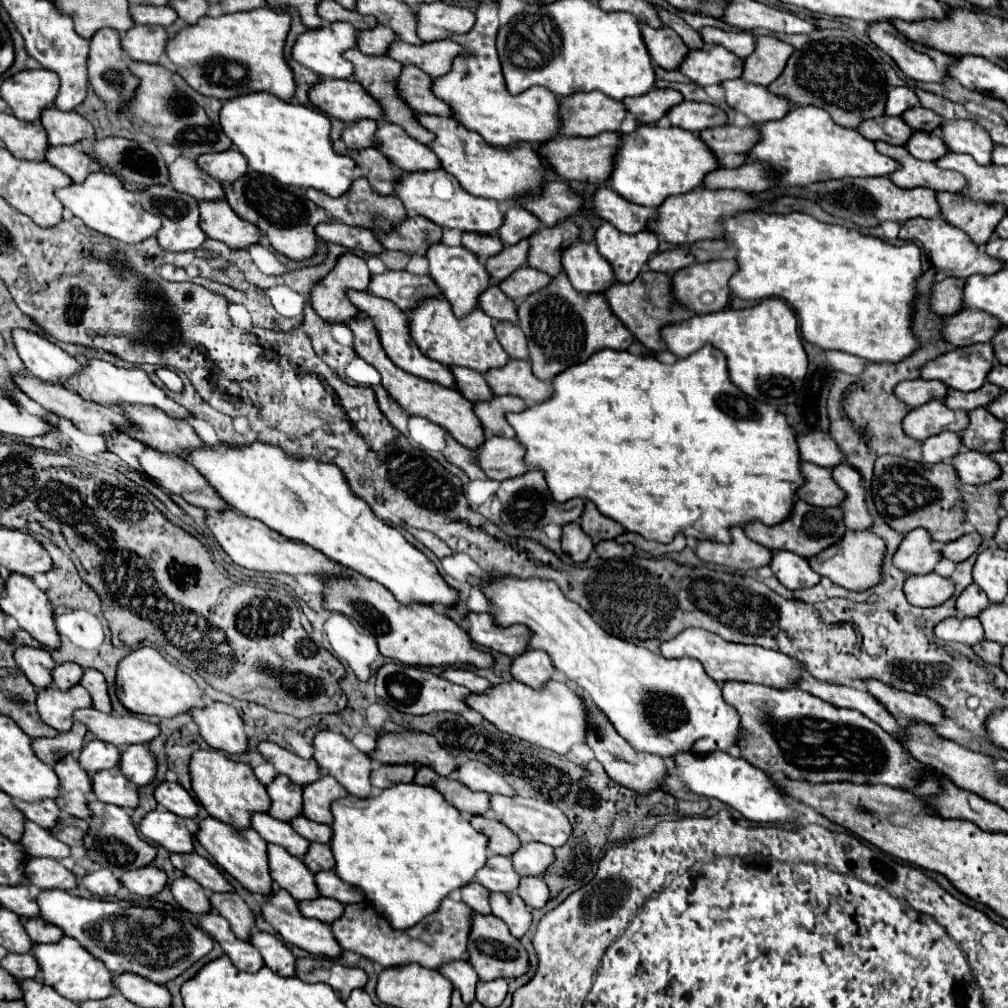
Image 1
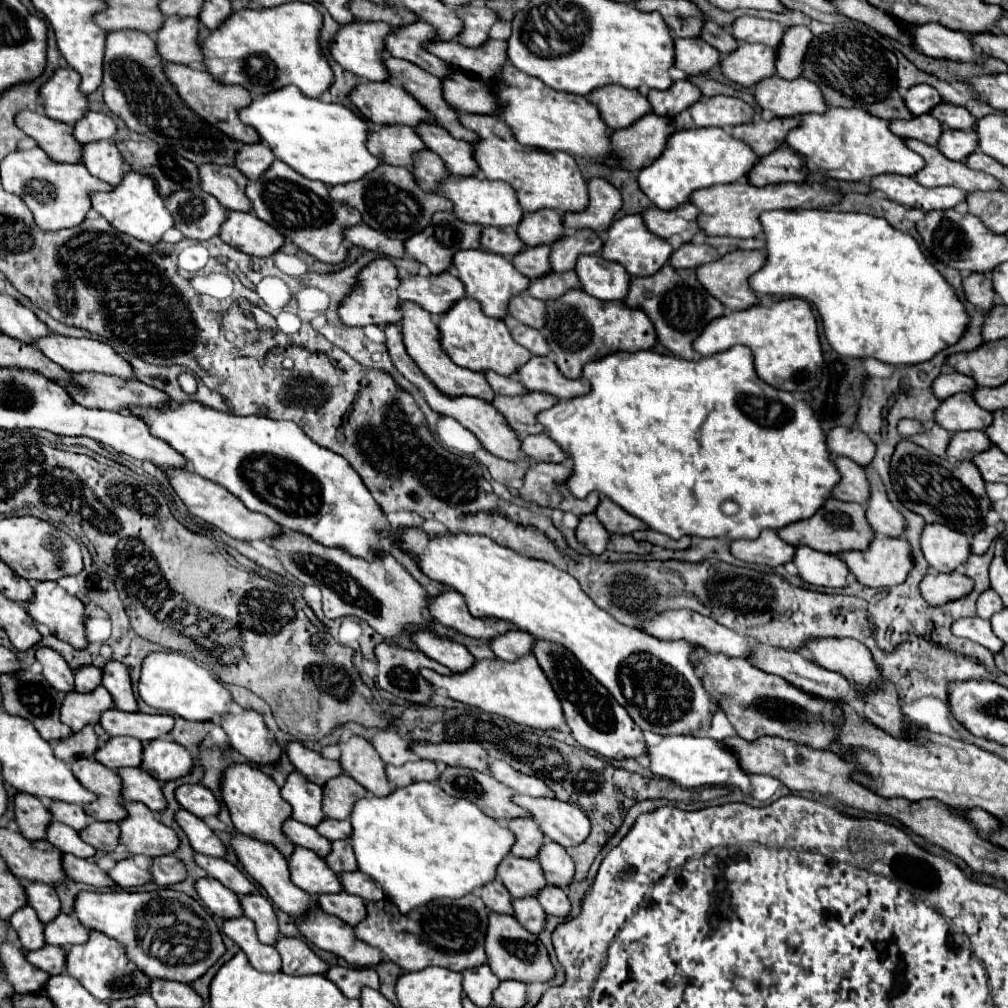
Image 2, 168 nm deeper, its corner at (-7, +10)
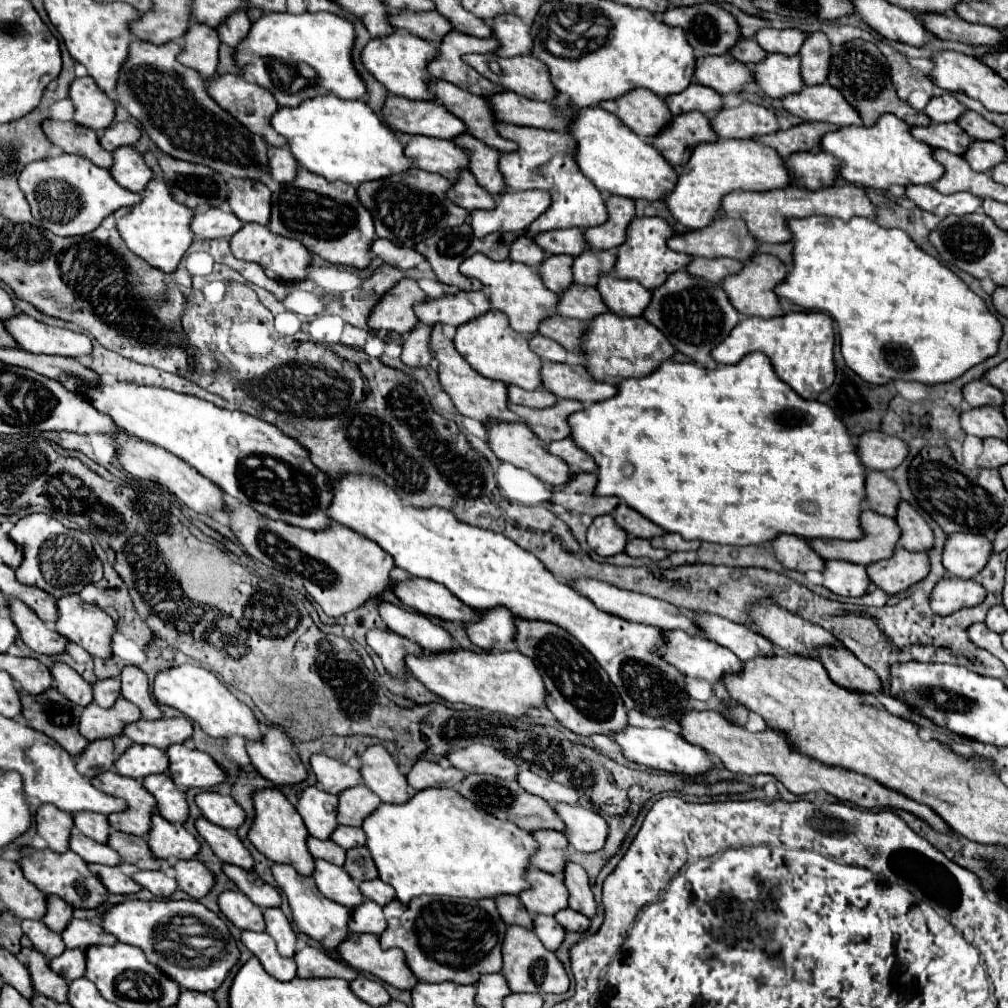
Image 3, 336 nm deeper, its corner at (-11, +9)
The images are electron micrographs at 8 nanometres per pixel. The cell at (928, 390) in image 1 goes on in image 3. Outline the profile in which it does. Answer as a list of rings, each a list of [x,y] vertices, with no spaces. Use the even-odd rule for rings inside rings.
[[[981,379],[975,383],[967,383],[967,387],[963,387],[963,399],[971,407],[979,407],[979,405],[1001,407],[1005,403],[1005,397],[1001,395],[1001,391]]]

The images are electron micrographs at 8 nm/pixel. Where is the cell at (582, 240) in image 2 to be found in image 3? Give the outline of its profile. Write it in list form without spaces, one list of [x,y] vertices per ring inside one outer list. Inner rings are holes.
[[[585,249],[573,259],[573,279],[581,285],[597,285],[601,273],[609,273],[615,265],[615,255],[611,251]]]

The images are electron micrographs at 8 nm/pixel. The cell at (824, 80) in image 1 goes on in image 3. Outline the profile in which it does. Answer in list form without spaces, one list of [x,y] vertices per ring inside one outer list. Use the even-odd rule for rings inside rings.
[[[853,39],[853,41],[843,43],[835,51],[835,55],[831,57],[827,83],[845,95],[847,103],[851,103],[851,107],[855,107],[855,111],[861,115],[865,125],[873,125],[875,119],[881,113],[893,113],[899,119],[907,121],[911,127],[931,123],[931,119],[925,113],[915,111],[905,101],[901,101],[899,95],[895,95],[895,87],[891,83],[891,69],[887,67],[887,59],[879,51],[879,47],[875,43],[871,43],[871,41]]]

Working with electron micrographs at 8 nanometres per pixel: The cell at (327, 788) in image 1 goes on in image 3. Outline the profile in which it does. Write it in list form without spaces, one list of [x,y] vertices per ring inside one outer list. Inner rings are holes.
[[[359,783],[347,791],[341,791],[339,807],[337,807],[337,821],[341,825],[359,827],[363,819],[379,807],[379,803],[381,799],[363,783]]]

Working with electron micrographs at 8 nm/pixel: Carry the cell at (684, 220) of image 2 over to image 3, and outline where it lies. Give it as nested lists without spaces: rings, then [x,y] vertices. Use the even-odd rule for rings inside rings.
[[[719,213],[707,227],[703,229],[693,229],[693,231],[687,231],[687,233],[675,233],[667,245],[673,249],[673,251],[679,251],[679,253],[685,253],[685,255],[699,255],[699,257],[707,257],[707,259],[713,259],[713,257],[733,257],[733,259],[739,259],[739,261],[749,261],[749,257],[755,253],[755,247],[757,247],[757,241],[747,233],[747,225],[743,219],[737,219],[737,217],[727,217],[723,213]]]

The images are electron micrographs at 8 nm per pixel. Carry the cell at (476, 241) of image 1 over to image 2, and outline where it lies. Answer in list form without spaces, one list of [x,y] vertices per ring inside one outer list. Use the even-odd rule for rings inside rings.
[[[511,226],[485,228],[481,236],[481,244],[485,250],[501,254],[501,256],[515,256],[525,248],[525,244],[517,236],[517,230]]]

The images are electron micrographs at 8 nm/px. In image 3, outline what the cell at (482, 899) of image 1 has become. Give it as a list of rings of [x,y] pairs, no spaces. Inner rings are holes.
[[[503,895],[503,899],[495,899],[495,903],[497,903],[499,915],[507,925],[521,925],[527,929],[533,927],[533,917],[531,913],[525,911],[517,895]]]

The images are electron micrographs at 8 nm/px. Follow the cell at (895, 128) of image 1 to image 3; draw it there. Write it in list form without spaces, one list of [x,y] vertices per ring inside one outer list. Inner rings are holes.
[[[931,123],[927,127],[911,127],[911,135],[931,147],[947,149],[949,153],[965,153],[971,137],[957,123]]]

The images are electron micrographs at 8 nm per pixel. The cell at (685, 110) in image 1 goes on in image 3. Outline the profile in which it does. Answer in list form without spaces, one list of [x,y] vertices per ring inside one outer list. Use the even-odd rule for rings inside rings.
[[[749,101],[731,109],[719,109],[709,121],[713,131],[723,139],[751,139],[779,131],[775,113]]]

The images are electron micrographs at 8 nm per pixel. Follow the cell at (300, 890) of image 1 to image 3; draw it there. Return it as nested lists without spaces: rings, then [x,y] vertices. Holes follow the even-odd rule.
[[[315,859],[315,871],[311,875],[315,879],[315,885],[319,887],[319,891],[339,903],[339,905],[345,905],[345,907],[355,907],[363,901],[363,895],[357,887],[357,883],[345,873],[345,869],[333,865],[333,863],[327,863],[323,859]]]

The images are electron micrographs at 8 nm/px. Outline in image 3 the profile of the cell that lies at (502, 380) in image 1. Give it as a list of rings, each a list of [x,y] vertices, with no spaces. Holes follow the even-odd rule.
[[[543,361],[541,383],[555,397],[575,399],[575,401],[581,401],[583,405],[605,401],[615,395],[615,385],[593,381],[585,371],[585,367],[569,365],[569,363]]]

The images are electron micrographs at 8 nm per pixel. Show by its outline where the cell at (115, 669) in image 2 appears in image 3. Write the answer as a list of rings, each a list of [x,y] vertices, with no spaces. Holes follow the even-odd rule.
[[[135,665],[123,667],[123,671],[121,671],[121,695],[141,709],[143,719],[159,719],[161,717],[157,703],[149,695],[147,675],[139,667],[135,667]]]

